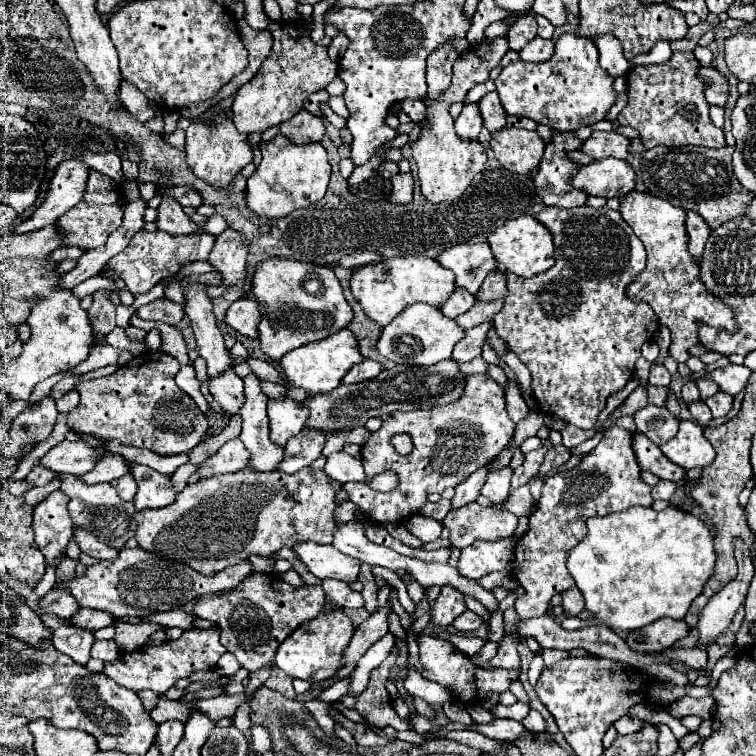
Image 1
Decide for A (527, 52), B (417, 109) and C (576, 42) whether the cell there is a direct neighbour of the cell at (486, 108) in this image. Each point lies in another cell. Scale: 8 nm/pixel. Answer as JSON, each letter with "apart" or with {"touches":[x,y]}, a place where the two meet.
{"A":"apart","B":"apart","C":{"touches":[501,102]}}

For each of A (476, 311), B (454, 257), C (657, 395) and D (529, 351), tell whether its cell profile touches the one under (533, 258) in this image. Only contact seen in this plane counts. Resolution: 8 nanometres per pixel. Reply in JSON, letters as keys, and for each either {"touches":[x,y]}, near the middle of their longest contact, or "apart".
{"A":"apart","B":{"touches":[493,255]},"C":"apart","D":{"touches":[554,254]}}

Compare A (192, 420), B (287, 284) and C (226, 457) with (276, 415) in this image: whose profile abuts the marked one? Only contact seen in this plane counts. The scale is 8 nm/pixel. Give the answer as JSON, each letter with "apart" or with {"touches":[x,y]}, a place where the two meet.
{"A":"apart","B":"apart","C":"apart"}

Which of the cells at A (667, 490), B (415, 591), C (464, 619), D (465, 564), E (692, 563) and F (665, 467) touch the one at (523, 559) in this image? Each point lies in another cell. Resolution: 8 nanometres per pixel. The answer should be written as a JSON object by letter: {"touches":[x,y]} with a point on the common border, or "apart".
{"A":{"touches":[651,494]},"B":"apart","C":"apart","D":{"touches":[513,555]},"E":{"touches":[586,533]},"F":{"touches":[634,452]}}

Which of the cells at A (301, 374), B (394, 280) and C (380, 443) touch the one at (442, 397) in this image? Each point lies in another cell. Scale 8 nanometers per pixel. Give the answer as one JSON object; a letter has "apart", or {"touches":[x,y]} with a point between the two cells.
{"A":{"touches":[326,391]},"B":"apart","C":{"touches":[434,405]}}

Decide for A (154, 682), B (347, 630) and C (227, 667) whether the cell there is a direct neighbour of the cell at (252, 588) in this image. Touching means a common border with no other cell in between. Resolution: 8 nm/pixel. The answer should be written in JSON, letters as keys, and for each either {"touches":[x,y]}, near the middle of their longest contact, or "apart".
{"A":{"touches":[220,639]},"B":{"touches":[282,641]},"C":{"touches":[235,657]}}

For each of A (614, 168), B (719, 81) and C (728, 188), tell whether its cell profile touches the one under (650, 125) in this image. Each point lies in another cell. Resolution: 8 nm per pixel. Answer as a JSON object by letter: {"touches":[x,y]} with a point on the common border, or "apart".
{"A":"apart","B":{"touches":[704,87]},"C":{"touches":[686,145]}}

